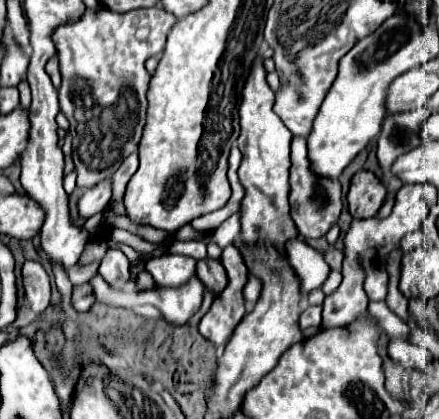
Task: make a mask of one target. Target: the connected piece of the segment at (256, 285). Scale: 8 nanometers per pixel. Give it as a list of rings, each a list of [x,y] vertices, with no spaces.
[[[249,274],[247,278],[247,284],[243,288],[243,296],[245,296],[245,310],[251,312],[251,308],[255,306],[257,298],[259,298],[259,292],[261,292],[261,280],[255,278],[253,274]]]

